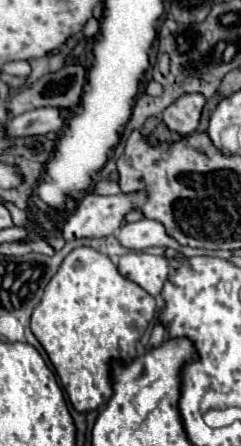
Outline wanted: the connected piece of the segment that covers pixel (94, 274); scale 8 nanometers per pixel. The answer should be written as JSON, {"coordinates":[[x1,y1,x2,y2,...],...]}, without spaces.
{"coordinates":[[84,246,64,258,32,312,30,328,56,368,74,410,88,412,108,402,112,396,110,360,128,362,136,356,138,340,154,312,154,298,122,278,108,256]]}

